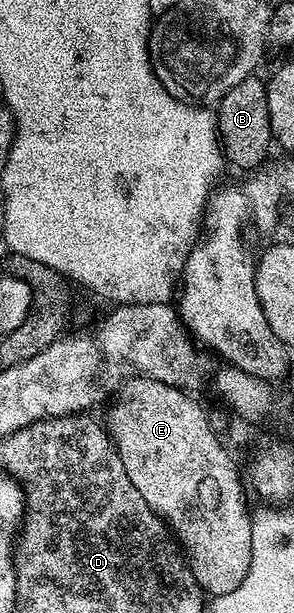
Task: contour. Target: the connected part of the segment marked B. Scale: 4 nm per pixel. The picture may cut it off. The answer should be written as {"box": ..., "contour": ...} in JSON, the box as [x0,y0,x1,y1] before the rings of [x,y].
{"box":[215,76,274,172],"contour":[[[254,76],[235,84],[235,88],[231,88],[231,92],[227,92],[227,96],[223,96],[215,106],[221,153],[230,167],[238,166],[244,172],[252,172],[264,166],[270,157],[269,146],[274,145],[271,116],[267,112],[265,82],[259,78]]]}

